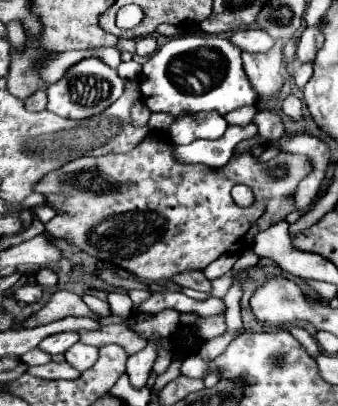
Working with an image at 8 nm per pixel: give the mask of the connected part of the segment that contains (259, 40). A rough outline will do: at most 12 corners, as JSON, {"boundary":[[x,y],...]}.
{"boundary":[[244,29],[230,41],[248,53],[262,53],[274,39],[262,29]]}

